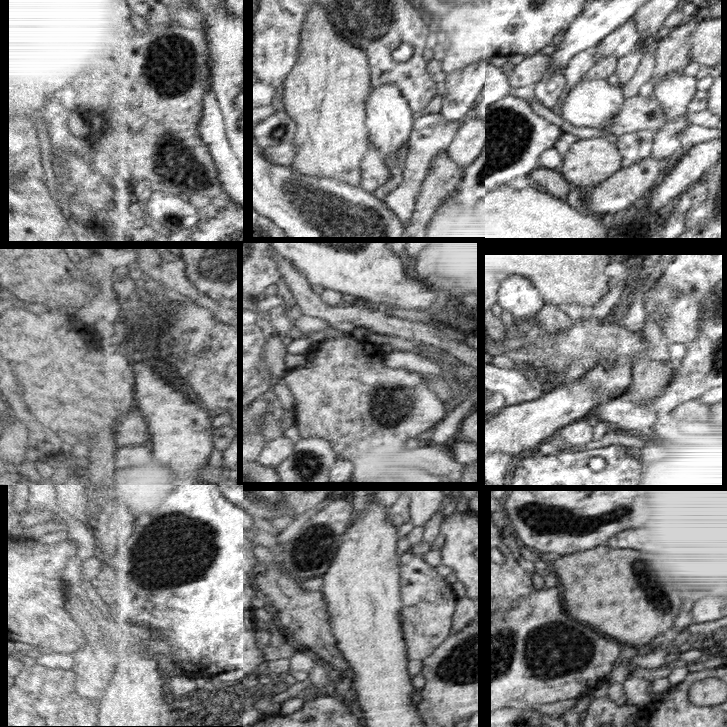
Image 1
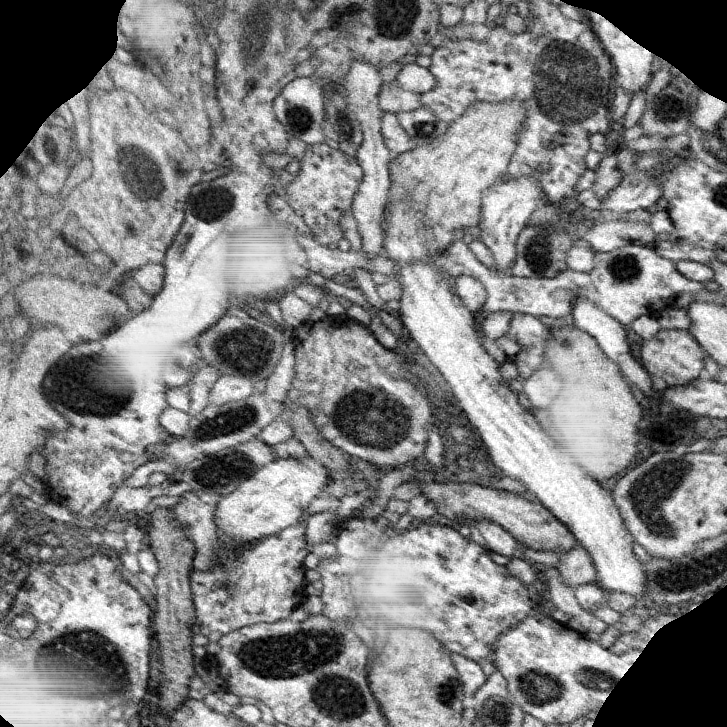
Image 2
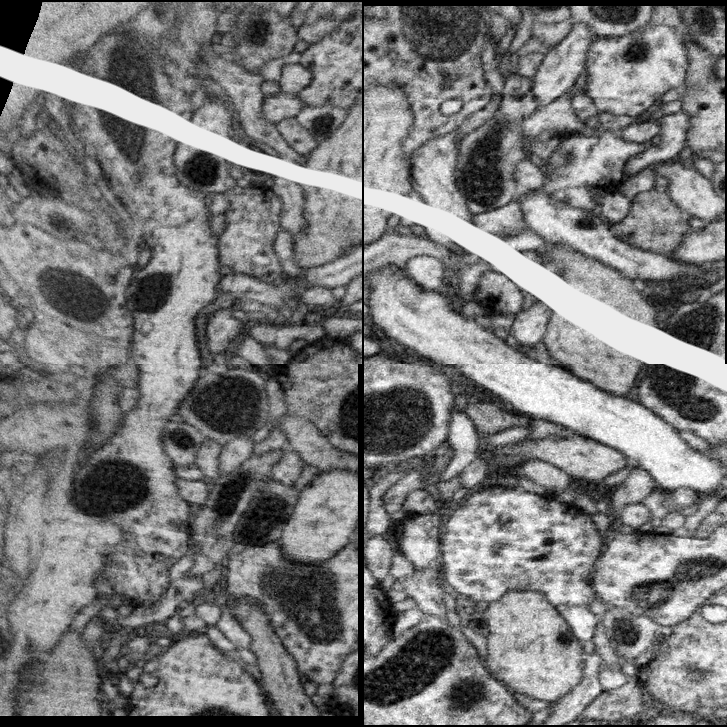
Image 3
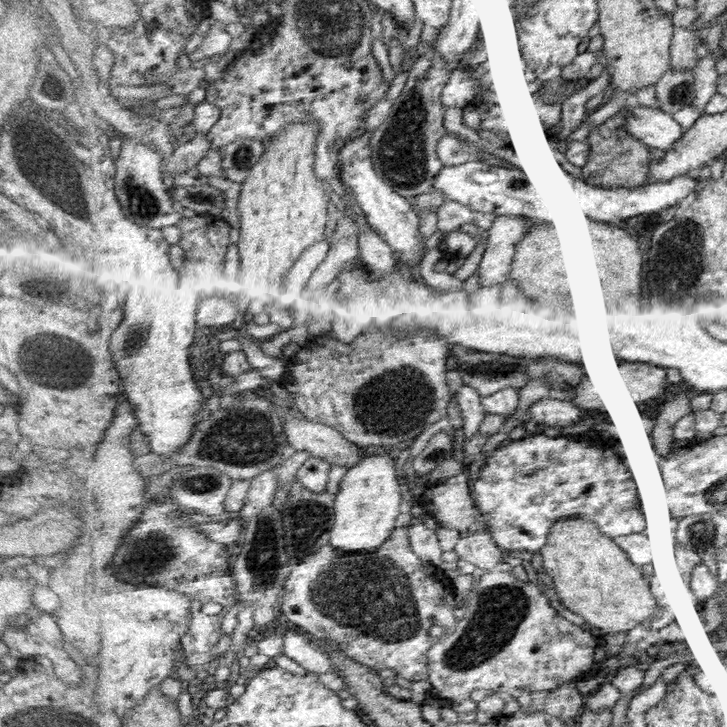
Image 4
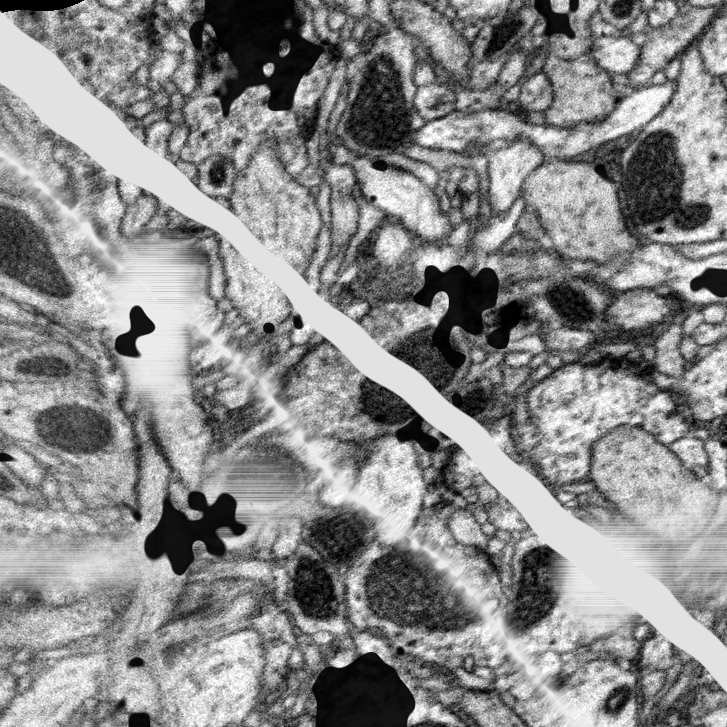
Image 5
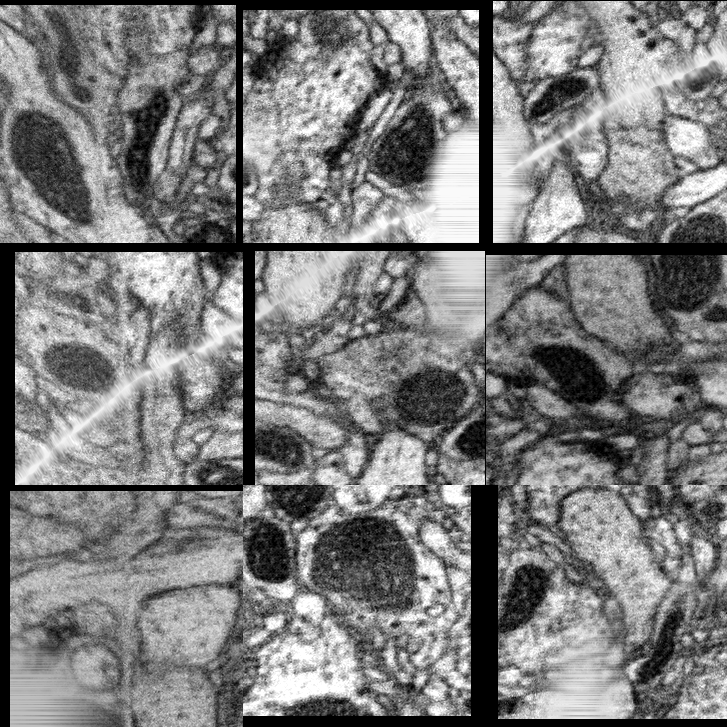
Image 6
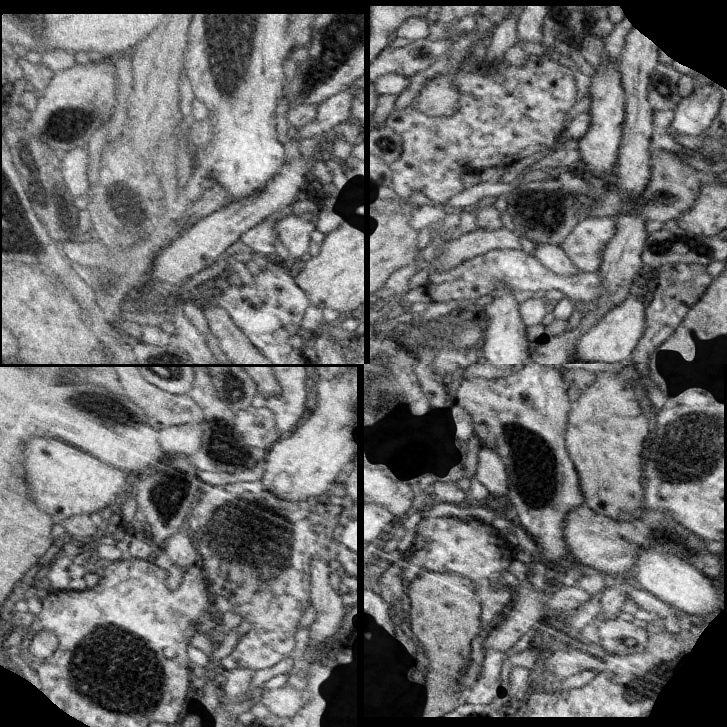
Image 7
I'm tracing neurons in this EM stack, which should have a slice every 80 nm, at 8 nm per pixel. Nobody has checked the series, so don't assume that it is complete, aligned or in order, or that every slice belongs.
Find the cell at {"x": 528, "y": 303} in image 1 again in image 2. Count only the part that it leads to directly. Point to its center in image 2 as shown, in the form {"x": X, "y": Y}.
{"x": 544, "y": 388}

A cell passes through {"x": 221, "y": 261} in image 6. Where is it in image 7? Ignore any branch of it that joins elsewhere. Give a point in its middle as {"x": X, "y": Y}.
{"x": 295, "y": 231}

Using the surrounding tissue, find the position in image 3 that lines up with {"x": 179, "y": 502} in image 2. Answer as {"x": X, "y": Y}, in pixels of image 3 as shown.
{"x": 237, "y": 568}

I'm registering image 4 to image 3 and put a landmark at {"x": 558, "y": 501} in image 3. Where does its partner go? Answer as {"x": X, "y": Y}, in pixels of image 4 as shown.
{"x": 582, "y": 438}

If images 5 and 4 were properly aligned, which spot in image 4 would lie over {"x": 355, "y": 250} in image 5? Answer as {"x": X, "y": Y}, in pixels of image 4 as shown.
{"x": 346, "y": 271}

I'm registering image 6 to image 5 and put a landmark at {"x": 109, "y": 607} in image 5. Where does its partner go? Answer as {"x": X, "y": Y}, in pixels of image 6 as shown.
{"x": 91, "y": 530}

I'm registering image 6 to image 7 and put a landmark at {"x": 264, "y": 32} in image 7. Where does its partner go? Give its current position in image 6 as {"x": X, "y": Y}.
{"x": 75, "y": 141}

